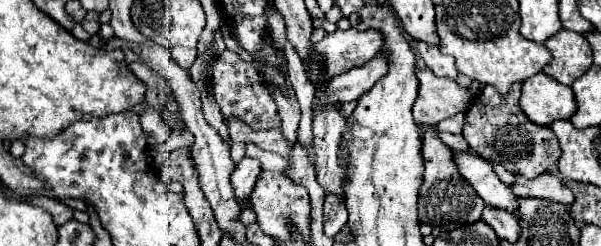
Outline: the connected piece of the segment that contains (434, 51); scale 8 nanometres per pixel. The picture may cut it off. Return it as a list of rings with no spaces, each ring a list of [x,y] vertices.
[[[415,39],[415,49],[417,53],[423,57],[425,65],[435,73],[435,75],[445,75],[449,79],[457,79],[459,71],[455,67],[453,57],[443,55],[435,45],[425,45],[425,41],[417,41]]]

